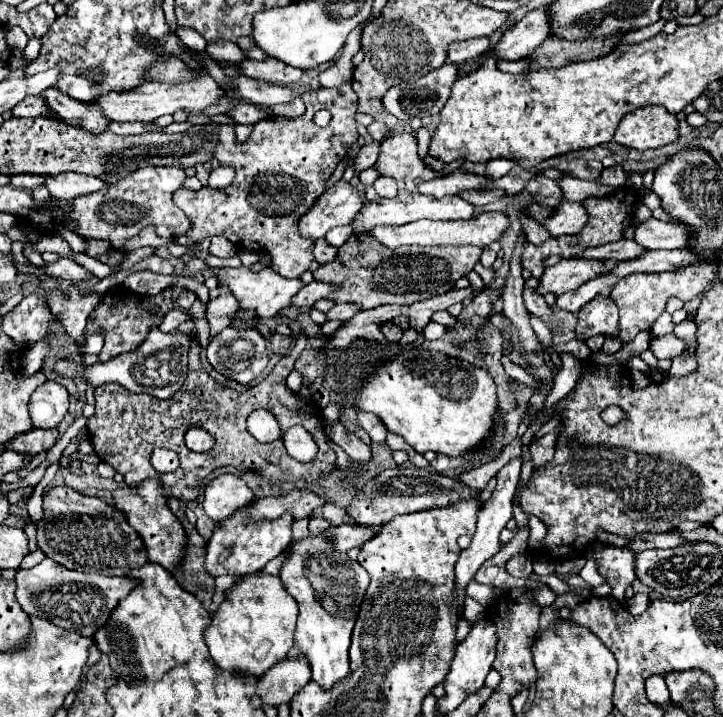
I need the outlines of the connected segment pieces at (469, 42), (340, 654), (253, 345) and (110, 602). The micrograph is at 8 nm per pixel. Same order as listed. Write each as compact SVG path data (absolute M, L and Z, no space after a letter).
M478 37L478 39L466 39L466 41L454 41L452 45L448 45L448 61L452 63L464 63L468 59L474 59L476 55L484 53L488 49L488 39L486 37Z
M328 531L318 535L308 533L308 537L292 541L286 555L286 561L280 567L280 579L300 607L294 645L288 659L308 657L312 679L324 689L330 689L350 671L350 637L370 583L370 575L358 561L352 561L346 553L336 553L332 549Z
M226 327L224 331L220 331L212 343L206 349L208 355L208 363L222 373L224 377L240 383L240 385L248 385L252 383L268 365L268 347L266 341L262 339L262 335L254 329L244 329L244 327Z
M48 557L32 569L18 569L16 583L16 601L28 615L48 619L62 629L76 629L84 637L92 637L96 629L108 621L116 603L120 603L120 599L136 585L136 581L128 577L104 577L96 573L70 571Z

